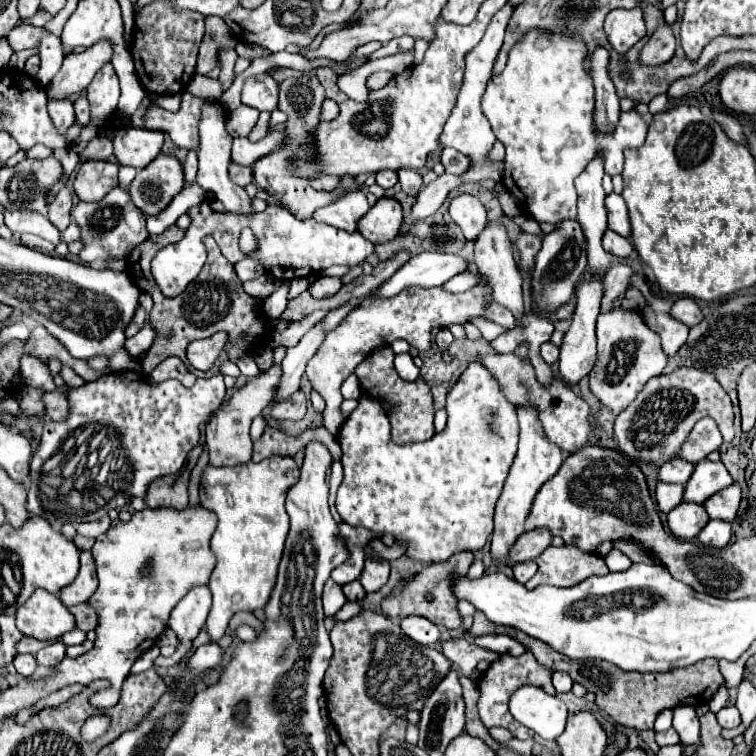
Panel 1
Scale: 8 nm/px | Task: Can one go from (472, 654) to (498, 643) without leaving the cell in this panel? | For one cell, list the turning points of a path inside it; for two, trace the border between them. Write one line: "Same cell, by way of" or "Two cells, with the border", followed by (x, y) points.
Two cells, with the border (471, 638), (472, 642), (475, 643), (475, 645), (478, 645), (483, 649), (501, 654), (502, 656)

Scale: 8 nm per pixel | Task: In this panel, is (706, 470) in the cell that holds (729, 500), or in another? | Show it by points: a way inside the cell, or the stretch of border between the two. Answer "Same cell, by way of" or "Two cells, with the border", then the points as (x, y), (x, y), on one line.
Two cells, with the border (703, 504), (711, 495), (715, 495), (715, 493), (725, 489), (725, 487), (730, 487), (735, 481)

